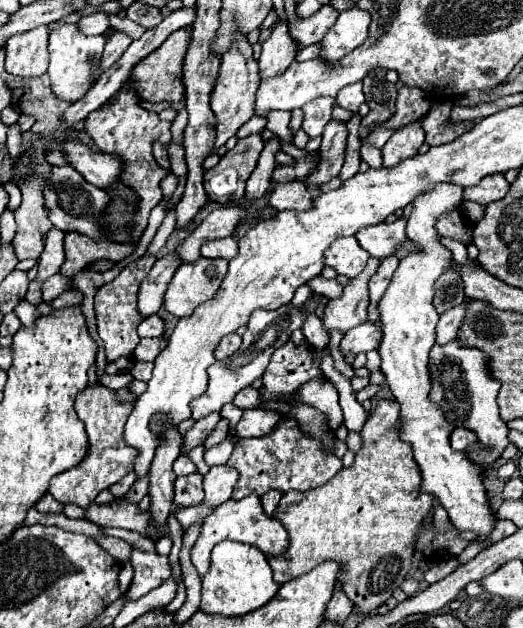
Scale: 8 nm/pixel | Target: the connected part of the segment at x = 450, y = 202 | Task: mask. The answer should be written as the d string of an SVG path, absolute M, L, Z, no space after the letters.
M437 184L431 192L421 194L413 200L413 212L407 220L407 238L417 244L417 250L405 256L395 270L391 284L377 304L383 324L383 338L379 344L381 372L401 404L401 440L413 446L415 462L421 470L421 492L433 494L447 510L453 526L459 532L473 532L475 540L485 540L495 530L495 514L487 502L487 488L483 484L481 466L469 460L463 452L453 452L449 446L449 436L453 426L443 418L439 406L427 398L431 390L429 382L429 350L435 344L435 328L439 314L433 306L435 282L451 266L453 254L439 242L439 232L435 222L439 216L451 210L459 210L463 202L463 188L455 184Z

